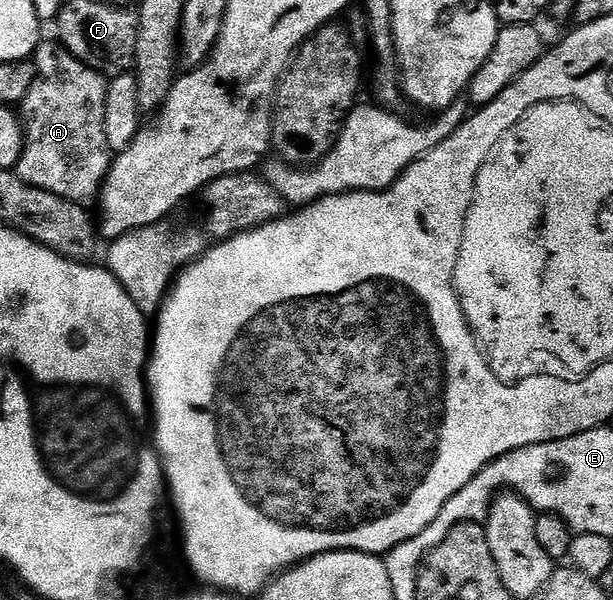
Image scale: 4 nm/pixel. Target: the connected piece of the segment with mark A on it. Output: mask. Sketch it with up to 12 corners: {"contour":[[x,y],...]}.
{"contour":[[39,41],[20,104],[20,180],[102,193],[107,79]]}

